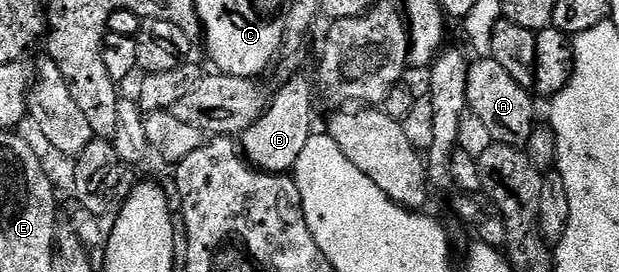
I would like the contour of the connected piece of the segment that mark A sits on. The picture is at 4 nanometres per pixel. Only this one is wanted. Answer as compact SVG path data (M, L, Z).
M479 57L467 69L467 109L489 129L492 140L510 147L522 148L529 141L529 133L537 125L532 92L517 85L509 72L490 57Z

